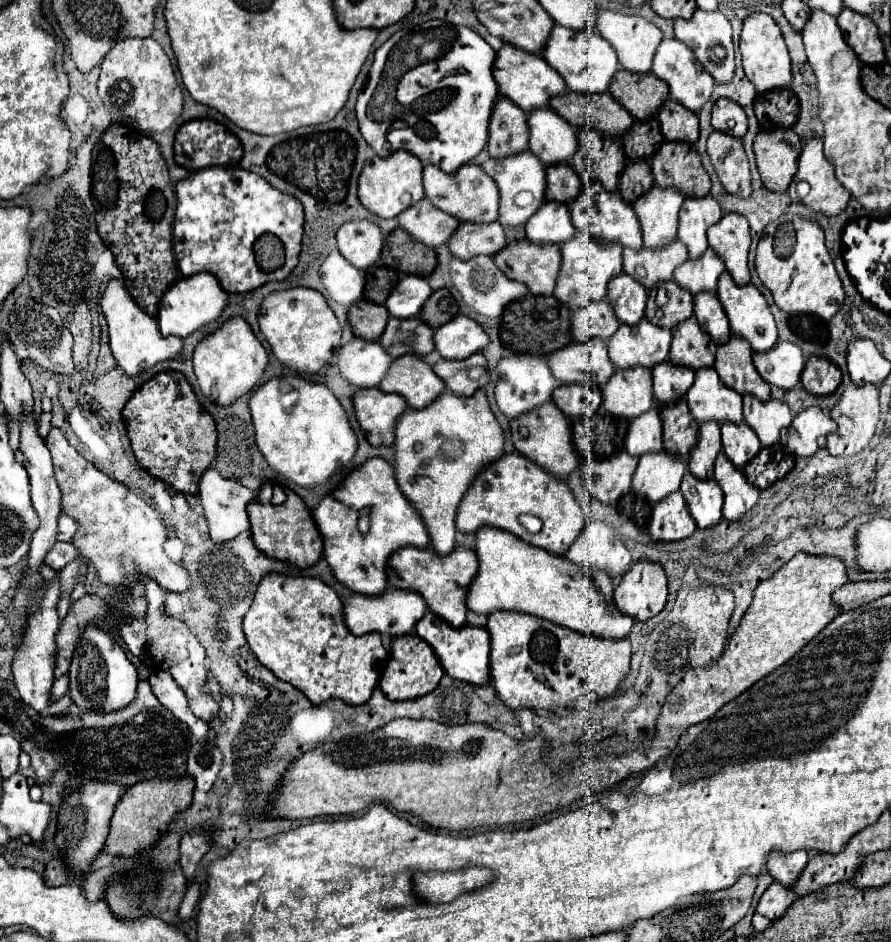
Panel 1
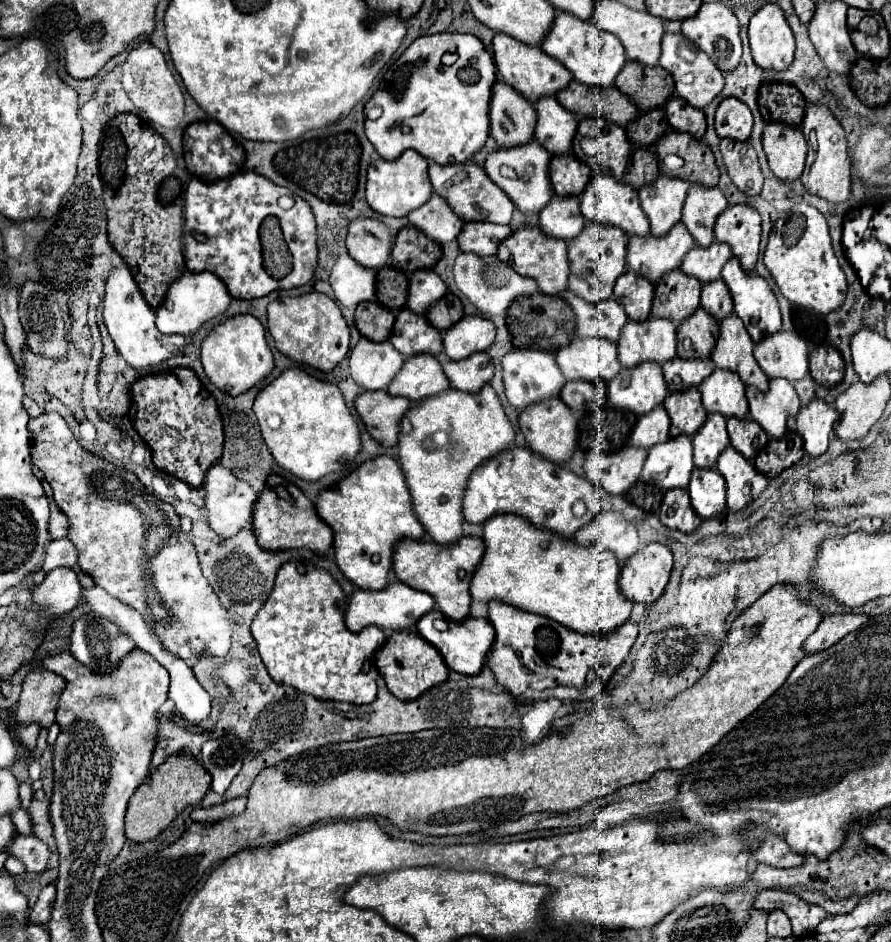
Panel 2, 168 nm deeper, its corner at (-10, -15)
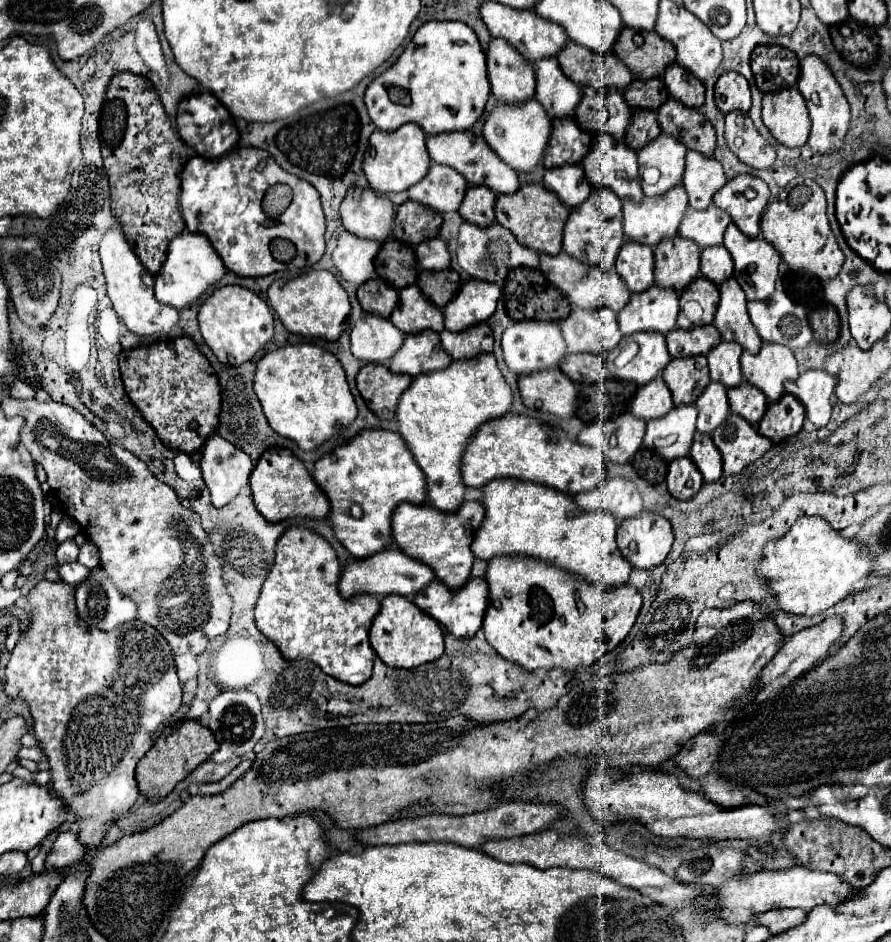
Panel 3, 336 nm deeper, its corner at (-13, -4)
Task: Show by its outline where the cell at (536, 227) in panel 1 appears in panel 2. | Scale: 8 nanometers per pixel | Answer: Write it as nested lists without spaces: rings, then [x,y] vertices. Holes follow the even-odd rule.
[[[553,196],[549,208],[539,214],[539,228],[549,238],[573,240],[583,232],[585,218],[579,212],[579,200],[561,200],[561,196]]]

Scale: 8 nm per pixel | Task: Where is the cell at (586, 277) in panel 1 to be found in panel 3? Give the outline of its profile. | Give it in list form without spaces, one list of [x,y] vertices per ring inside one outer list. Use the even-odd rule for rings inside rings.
[[[594,189],[592,195],[574,207],[564,225],[564,243],[562,249],[576,259],[582,259],[590,265],[600,265],[602,269],[612,269],[616,253],[624,243],[622,233],[622,199],[612,193],[612,189]]]

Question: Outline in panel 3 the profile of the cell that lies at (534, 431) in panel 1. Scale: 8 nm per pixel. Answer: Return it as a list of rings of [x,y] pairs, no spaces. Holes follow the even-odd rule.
[[[558,367],[518,377],[520,395],[526,407],[538,407],[556,417],[574,415],[576,385]]]

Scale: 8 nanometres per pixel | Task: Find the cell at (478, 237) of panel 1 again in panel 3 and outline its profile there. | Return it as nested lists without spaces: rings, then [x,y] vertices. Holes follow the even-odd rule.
[[[472,185],[466,189],[458,213],[464,221],[488,227],[494,223],[494,203],[496,195],[486,185]]]

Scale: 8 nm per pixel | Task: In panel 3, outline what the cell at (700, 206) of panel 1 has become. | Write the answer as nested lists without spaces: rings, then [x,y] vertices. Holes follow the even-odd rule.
[[[696,151],[686,153],[686,171],[684,171],[684,189],[690,199],[690,207],[706,209],[712,203],[712,195],[720,185],[724,185],[726,175],[720,161],[706,157]]]

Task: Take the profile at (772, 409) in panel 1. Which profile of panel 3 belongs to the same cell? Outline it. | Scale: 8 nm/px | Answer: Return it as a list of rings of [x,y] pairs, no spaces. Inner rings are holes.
[[[762,341],[760,351],[754,355],[742,351],[740,357],[744,379],[764,391],[768,401],[776,401],[784,393],[784,381],[800,375],[794,353],[786,345]]]

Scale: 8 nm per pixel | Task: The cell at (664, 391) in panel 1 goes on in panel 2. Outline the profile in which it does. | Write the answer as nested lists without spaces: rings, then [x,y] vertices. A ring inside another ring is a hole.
[[[671,360],[663,366],[663,376],[671,392],[701,386],[715,370],[711,360]]]

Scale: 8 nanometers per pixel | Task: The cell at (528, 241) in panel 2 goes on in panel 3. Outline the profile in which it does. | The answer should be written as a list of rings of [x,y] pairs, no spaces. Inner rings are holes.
[[[528,183],[510,195],[498,195],[494,213],[496,221],[508,227],[526,247],[534,247],[536,251],[546,251],[550,255],[562,251],[562,229],[568,217],[568,207],[564,207],[556,193],[546,189],[542,183]]]

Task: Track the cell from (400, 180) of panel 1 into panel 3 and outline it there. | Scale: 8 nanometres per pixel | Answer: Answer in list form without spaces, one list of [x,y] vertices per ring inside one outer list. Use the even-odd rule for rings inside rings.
[[[406,123],[390,133],[374,131],[370,135],[370,143],[364,153],[364,163],[362,163],[362,169],[370,187],[376,189],[378,193],[390,193],[390,191],[400,193],[412,187],[414,181],[420,181],[420,177],[424,177],[430,165],[430,157],[428,157],[424,141],[426,141],[426,135],[422,127],[416,123]]]

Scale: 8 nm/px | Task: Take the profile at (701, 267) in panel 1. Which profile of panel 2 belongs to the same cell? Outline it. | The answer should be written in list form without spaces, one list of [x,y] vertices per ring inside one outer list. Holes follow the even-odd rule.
[[[713,242],[711,248],[699,248],[695,246],[693,252],[689,252],[689,256],[685,256],[681,270],[687,276],[697,278],[699,282],[715,282],[721,278],[721,270],[723,266],[729,262],[733,254],[729,252],[727,244],[721,242]]]

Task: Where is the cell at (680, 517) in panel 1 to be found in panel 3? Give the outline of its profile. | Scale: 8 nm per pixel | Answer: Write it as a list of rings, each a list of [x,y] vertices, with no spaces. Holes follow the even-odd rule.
[[[678,457],[668,467],[668,491],[676,499],[690,499],[702,487],[702,475],[690,457]]]

